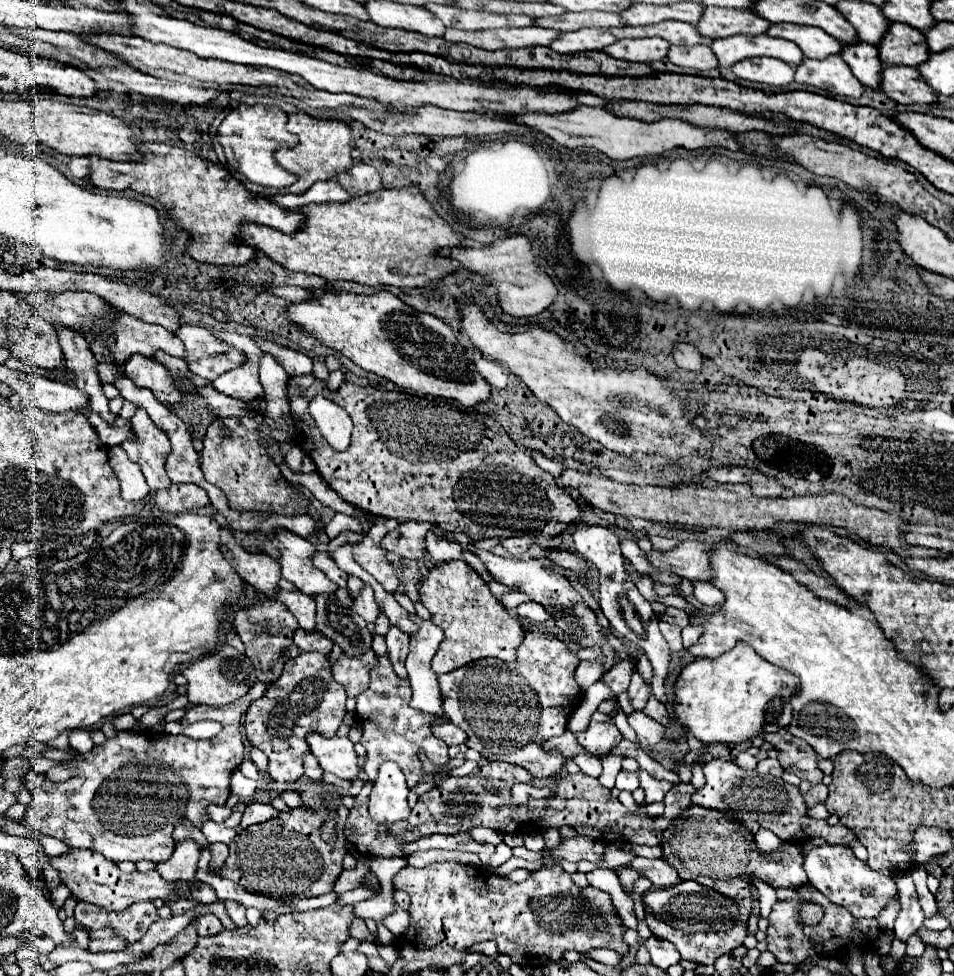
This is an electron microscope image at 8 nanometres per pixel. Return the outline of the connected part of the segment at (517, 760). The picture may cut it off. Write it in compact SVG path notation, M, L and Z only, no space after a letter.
M526 630L524 634L528 636L520 646L518 660L512 664L504 664L496 658L482 658L470 662L470 666L462 666L450 674L438 676L444 696L444 714L452 724L468 734L466 746L480 752L482 758L490 762L508 762L522 766L536 778L554 778L564 768L566 758L560 752L544 750L542 744L550 736L564 734L570 714L580 706L584 692L574 680L574 670L578 668L580 660L568 650L562 640L550 636L548 632Z

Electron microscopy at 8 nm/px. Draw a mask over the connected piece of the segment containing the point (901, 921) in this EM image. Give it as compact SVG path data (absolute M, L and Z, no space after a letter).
M904 872L902 876L896 876L896 884L900 890L900 914L894 926L894 936L902 942L906 942L924 922L924 912L918 902L918 894L914 888L914 882L910 878L910 872Z

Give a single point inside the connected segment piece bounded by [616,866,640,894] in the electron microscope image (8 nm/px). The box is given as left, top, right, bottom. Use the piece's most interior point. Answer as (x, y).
(627, 876)

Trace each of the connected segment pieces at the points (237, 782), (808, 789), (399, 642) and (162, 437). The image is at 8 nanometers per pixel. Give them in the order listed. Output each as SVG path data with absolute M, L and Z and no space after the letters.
M234 770L234 772L232 772L230 790L232 790L232 794L242 796L242 800L252 798L254 792L256 792L256 788L254 788L254 780L248 780L240 770Z
M802 782L800 790L802 790L802 796L804 796L808 808L812 808L812 806L816 806L816 804L820 804L820 802L824 802L828 798L828 788L824 784Z
M390 628L388 636L386 636L388 658L390 658L390 664L392 664L394 672L398 672L400 678L406 678L404 660L408 656L408 642L410 642L410 638L404 632L398 632L398 628Z
M138 408L136 416L130 420L134 424L134 432L138 432L138 440L124 444L122 448L130 456L130 460L142 466L146 482L150 490L166 490L170 488L172 480L166 476L166 458L170 454L170 440L168 436L150 420L146 410Z

